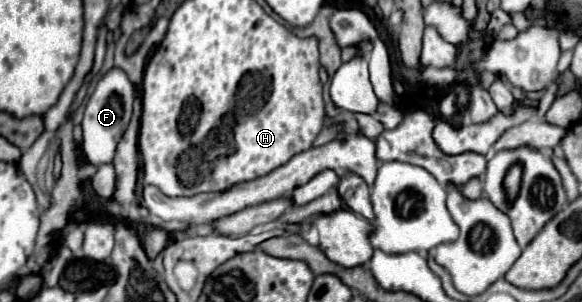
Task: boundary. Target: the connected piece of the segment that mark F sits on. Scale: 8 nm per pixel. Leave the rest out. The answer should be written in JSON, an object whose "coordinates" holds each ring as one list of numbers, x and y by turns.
{"coordinates":[[111,69,95,87,83,117,83,153,93,165,111,163,133,111,133,83,121,69]]}

